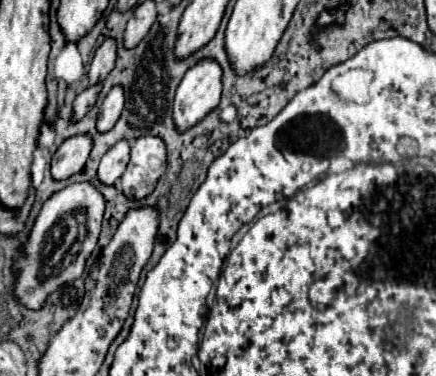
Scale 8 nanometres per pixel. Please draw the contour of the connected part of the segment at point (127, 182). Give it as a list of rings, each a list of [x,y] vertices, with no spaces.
[[[145,135],[131,143],[131,161],[119,187],[131,199],[147,197],[167,167],[167,145],[161,137]]]

